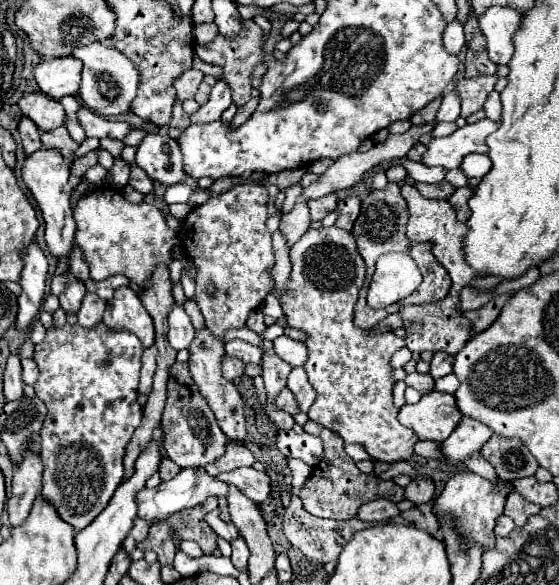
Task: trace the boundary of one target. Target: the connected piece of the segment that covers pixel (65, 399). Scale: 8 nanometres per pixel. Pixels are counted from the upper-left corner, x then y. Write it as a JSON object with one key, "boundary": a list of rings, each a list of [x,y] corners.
{"boundary":[[[66,324],[64,328],[52,326],[46,332],[46,340],[36,346],[34,360],[40,368],[40,378],[34,384],[34,390],[48,408],[48,416],[40,430],[40,458],[44,464],[42,496],[52,502],[58,516],[72,524],[74,530],[86,528],[106,508],[108,500],[124,478],[124,452],[142,418],[142,408],[136,400],[140,356],[142,344],[134,334],[112,332],[104,324],[98,324],[92,330],[84,330],[78,324]]]}

